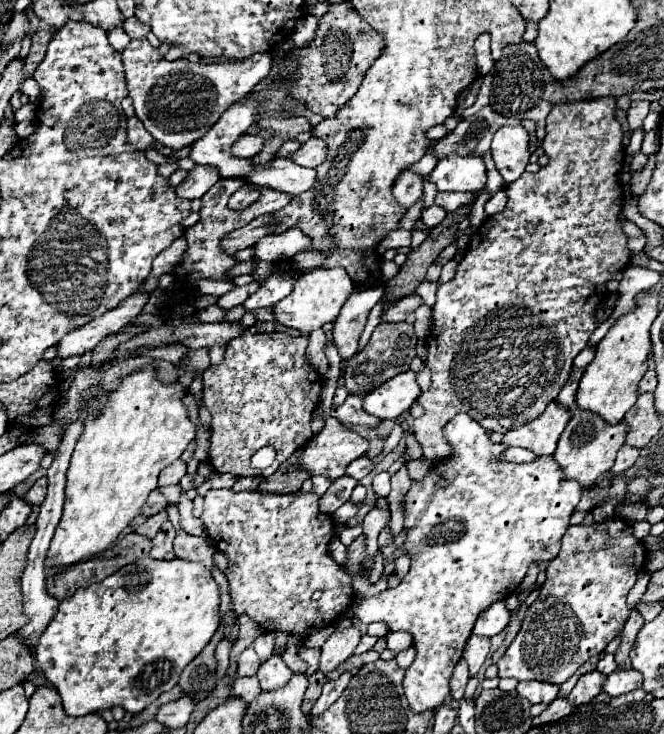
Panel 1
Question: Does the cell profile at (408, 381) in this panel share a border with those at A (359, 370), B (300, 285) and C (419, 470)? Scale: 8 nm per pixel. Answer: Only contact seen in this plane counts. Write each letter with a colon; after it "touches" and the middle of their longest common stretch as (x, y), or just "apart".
A: touches (386, 381)
B: apart
C: apart

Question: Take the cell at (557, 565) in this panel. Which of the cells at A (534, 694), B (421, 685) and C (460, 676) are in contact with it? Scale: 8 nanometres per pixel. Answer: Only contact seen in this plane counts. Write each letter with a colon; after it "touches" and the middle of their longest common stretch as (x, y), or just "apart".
A: touches (540, 680)
B: touches (560, 544)
C: apart

